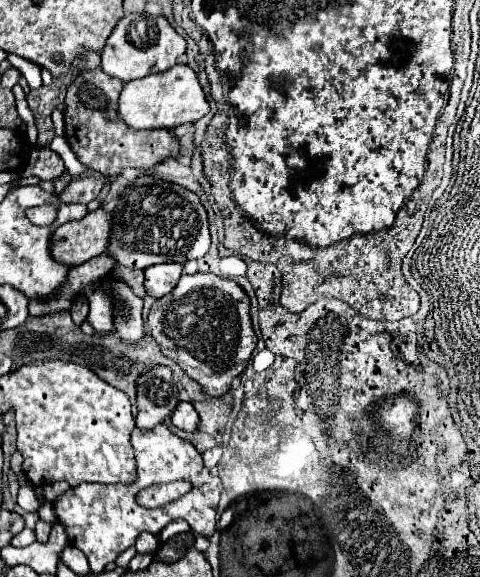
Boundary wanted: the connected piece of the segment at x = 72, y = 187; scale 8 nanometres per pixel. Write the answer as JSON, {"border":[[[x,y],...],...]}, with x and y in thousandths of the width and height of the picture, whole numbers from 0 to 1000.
{"border":[[[165,307],[140,321],[140,328],[123,338],[123,345],[131,352],[177,352],[181,355],[206,338],[210,324],[215,324],[215,314],[202,307]]]}

